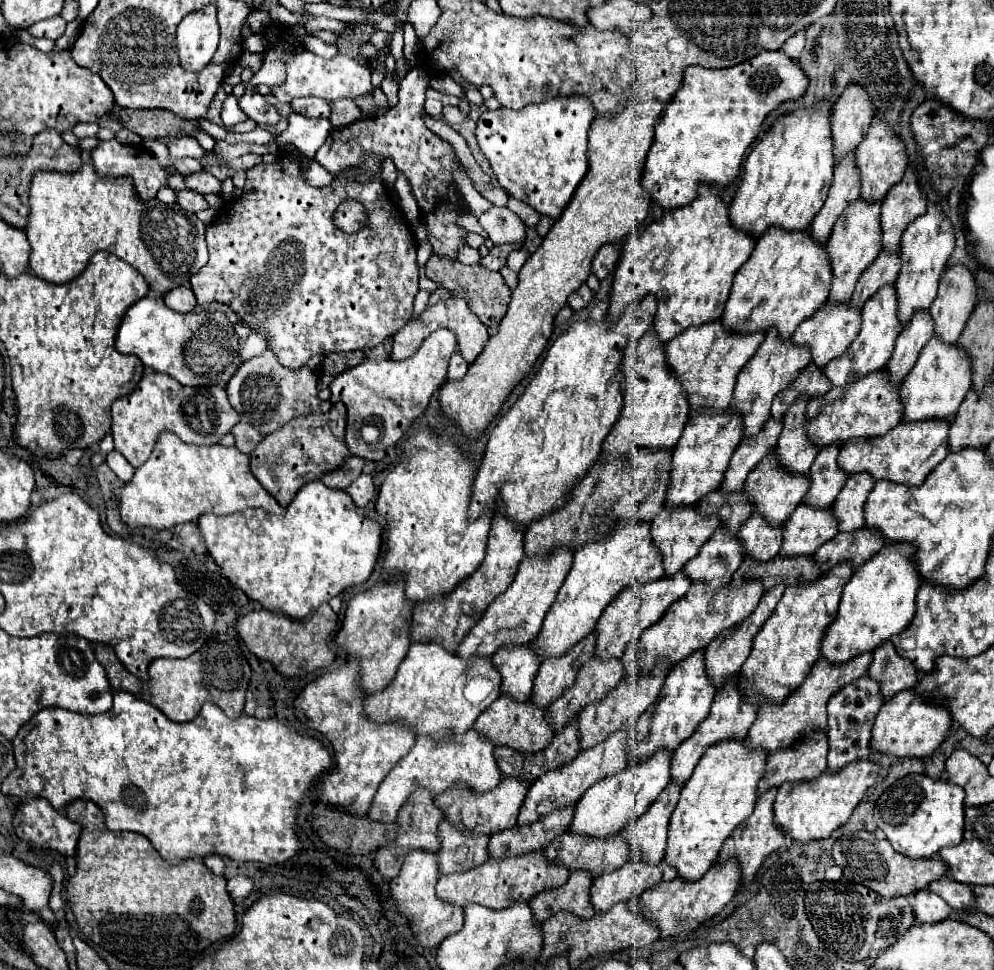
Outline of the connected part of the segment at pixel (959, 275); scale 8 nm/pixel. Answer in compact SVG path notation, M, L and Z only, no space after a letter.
M967 266L945 268L939 280L939 292L931 304L935 334L945 342L957 342L977 302L975 274Z

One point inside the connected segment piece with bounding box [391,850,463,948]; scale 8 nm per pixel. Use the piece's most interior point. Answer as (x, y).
(433, 920)

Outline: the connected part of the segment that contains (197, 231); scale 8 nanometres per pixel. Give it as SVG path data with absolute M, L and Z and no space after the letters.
M83 164L75 172L49 172L39 170L31 180L29 190L29 222L25 234L31 244L29 268L35 276L47 282L61 284L77 278L87 266L89 258L99 252L113 252L133 268L137 268L149 286L165 294L175 286L189 286L189 276L207 264L207 244L205 244L205 224L197 220L195 214L183 210L177 204L161 204L159 200L143 202L135 196L131 178L127 176L99 176L93 164Z

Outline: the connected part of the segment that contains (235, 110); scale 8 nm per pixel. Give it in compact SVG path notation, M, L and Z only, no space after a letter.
M229 96L225 102L223 102L223 110L221 110L221 118L225 122L225 126L235 126L239 122L245 122L247 120L247 114L243 114L243 110L239 108L237 100L233 96Z

